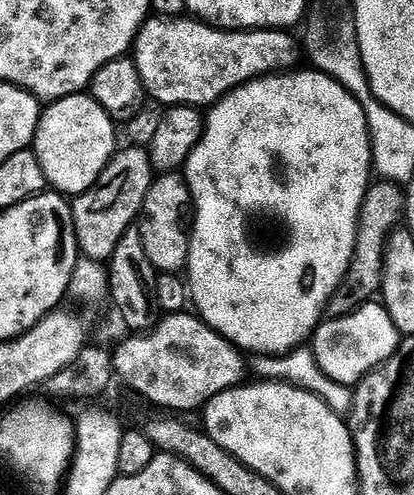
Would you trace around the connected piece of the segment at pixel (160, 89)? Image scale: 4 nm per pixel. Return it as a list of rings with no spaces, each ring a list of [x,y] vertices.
[[[150,18],[145,21],[145,25],[141,27],[141,31],[138,32],[135,41],[135,63],[139,74],[141,75],[141,81],[145,86],[145,91],[148,93],[158,105],[162,106],[176,106],[178,104],[188,104],[190,106],[212,106],[217,103],[218,100],[222,100],[228,92],[234,92],[237,88],[242,88],[244,84],[249,84],[252,80],[259,80],[263,76],[271,76],[274,74],[288,74],[298,67],[297,64],[300,60],[303,60],[303,48],[297,40],[285,30],[226,30],[223,28],[212,27],[196,18]]]

